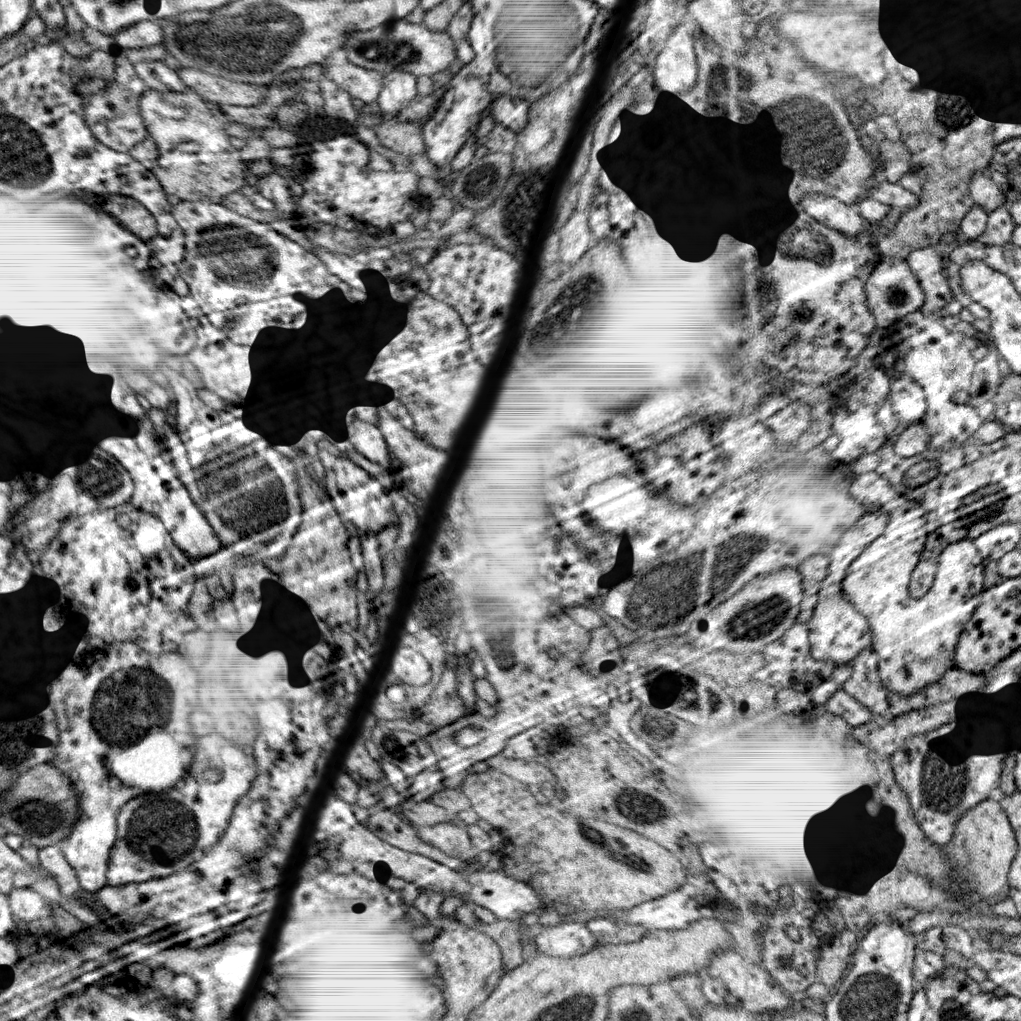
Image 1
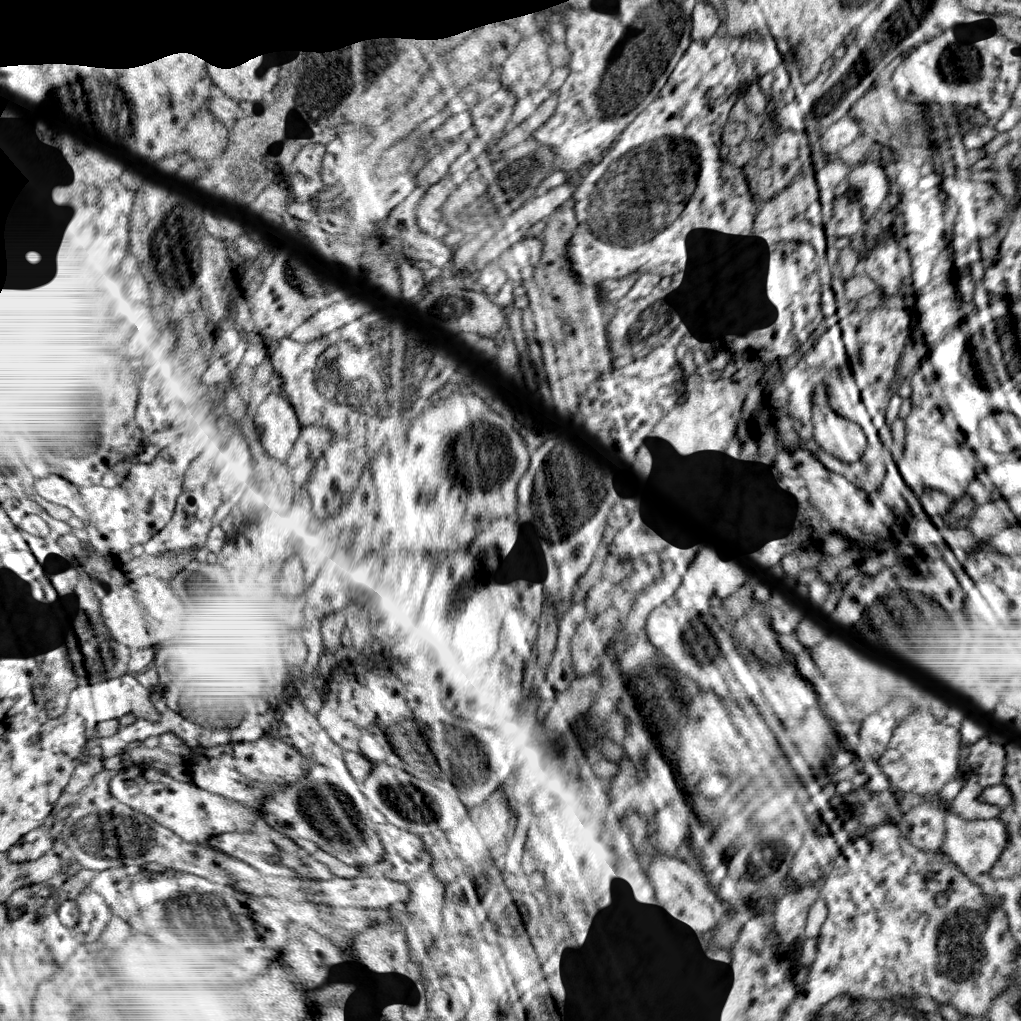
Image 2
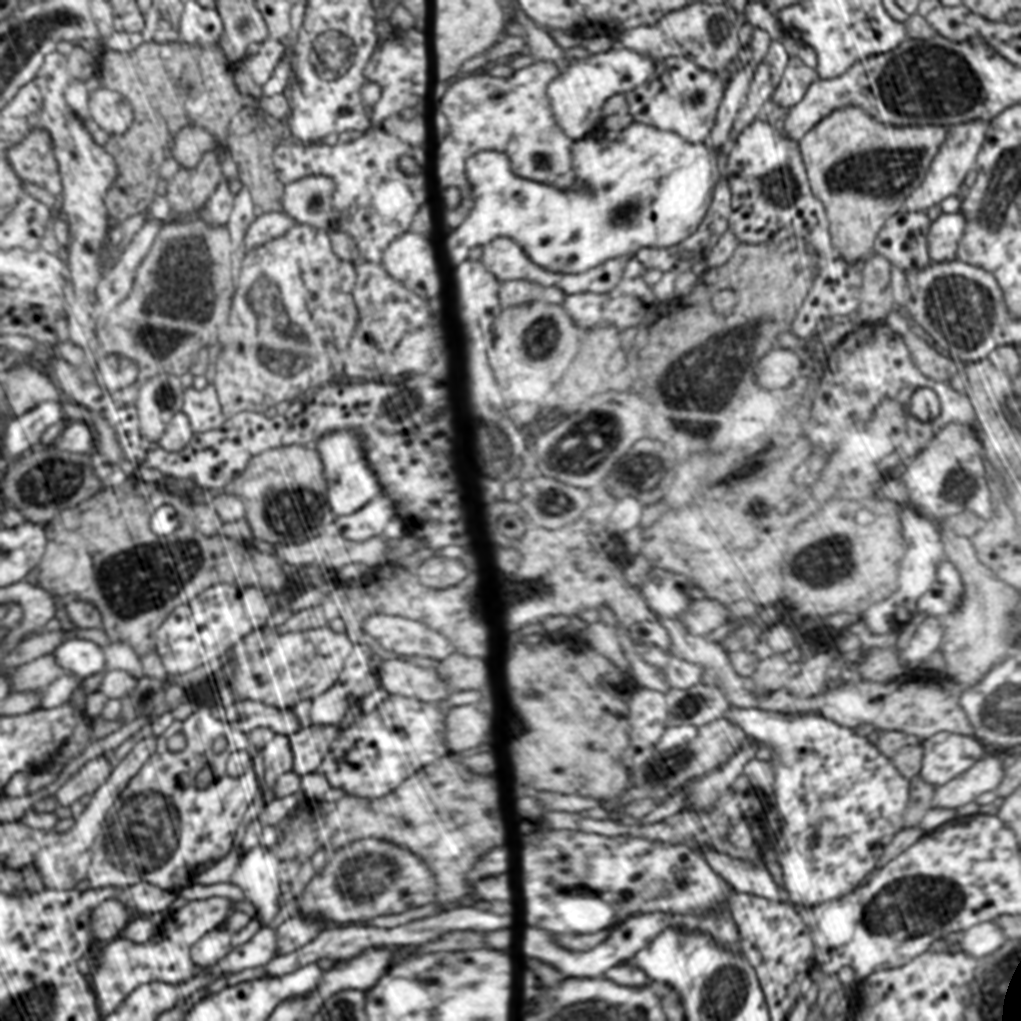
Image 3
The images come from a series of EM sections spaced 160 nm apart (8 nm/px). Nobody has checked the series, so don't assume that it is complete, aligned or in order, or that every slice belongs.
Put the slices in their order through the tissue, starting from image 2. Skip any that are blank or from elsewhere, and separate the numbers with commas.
2, 1, 3

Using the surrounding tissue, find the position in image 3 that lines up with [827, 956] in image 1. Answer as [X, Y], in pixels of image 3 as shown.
[914, 354]

